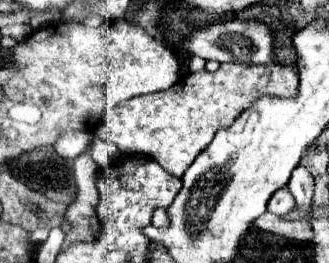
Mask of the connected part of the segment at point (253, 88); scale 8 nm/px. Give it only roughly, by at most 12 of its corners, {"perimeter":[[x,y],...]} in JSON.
{"perimeter":[[280,62],[220,64],[104,114],[96,136],[172,176],[262,94]]}

